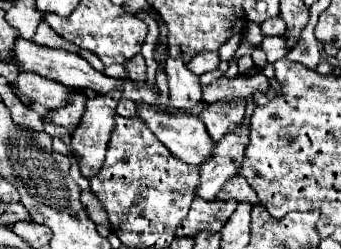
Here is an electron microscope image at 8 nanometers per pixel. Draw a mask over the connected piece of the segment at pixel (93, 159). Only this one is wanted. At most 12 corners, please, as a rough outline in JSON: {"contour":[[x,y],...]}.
{"contour":[[121,89],[89,99],[69,147],[91,179],[103,167]]}

